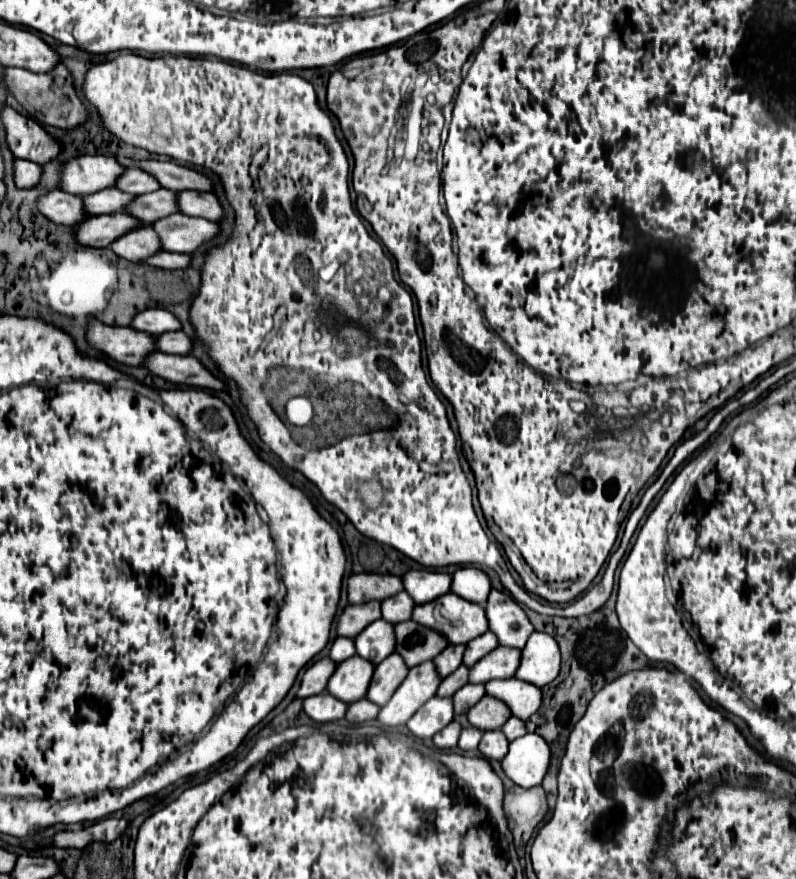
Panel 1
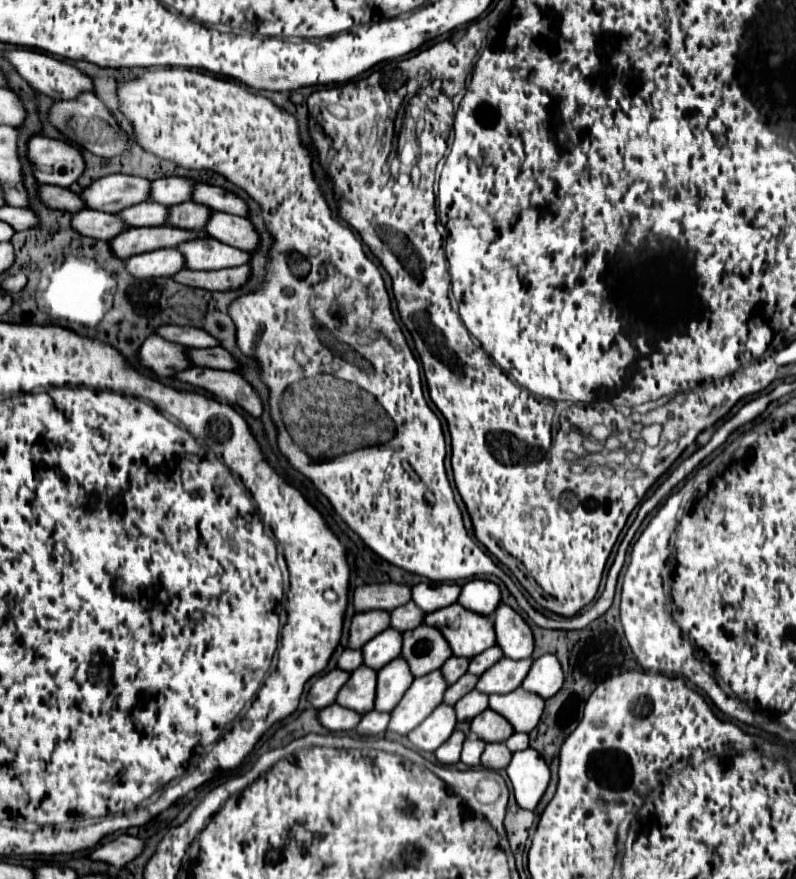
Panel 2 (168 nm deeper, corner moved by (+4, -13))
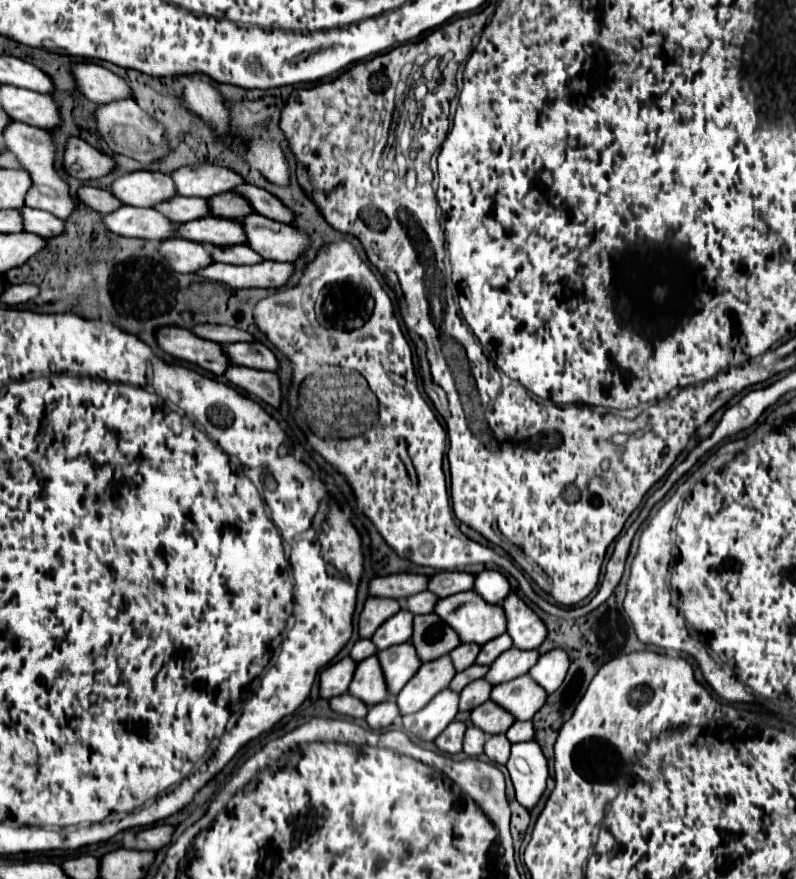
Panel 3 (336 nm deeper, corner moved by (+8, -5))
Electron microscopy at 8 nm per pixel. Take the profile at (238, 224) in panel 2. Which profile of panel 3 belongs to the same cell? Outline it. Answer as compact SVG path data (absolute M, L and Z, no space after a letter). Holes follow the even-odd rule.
M246 214L244 218L238 218L238 222L246 234L246 244L264 260L294 262L308 246L308 236L290 224L260 214Z

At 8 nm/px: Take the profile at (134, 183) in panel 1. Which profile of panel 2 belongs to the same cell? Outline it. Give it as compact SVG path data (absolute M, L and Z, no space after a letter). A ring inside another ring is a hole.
M172 176L172 178L158 178L152 182L152 200L174 206L186 200L192 200L192 186L196 186L194 178L186 176Z

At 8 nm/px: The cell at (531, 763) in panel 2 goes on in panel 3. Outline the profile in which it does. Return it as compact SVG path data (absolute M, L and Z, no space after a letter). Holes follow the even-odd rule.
M534 740L512 744L510 760L506 762L512 784L516 788L516 800L532 810L546 790L548 760Z

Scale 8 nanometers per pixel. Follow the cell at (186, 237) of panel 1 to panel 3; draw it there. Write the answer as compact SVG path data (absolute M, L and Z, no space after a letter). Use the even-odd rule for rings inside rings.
M248 244L208 246L208 252L210 252L214 262L226 262L226 264L254 264L254 262L262 262L264 260Z

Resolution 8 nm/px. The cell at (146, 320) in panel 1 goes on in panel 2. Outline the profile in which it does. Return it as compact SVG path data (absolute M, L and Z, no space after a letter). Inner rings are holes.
M162 326L156 330L156 334L168 338L170 342L178 342L186 348L214 348L220 344L206 330L194 326Z

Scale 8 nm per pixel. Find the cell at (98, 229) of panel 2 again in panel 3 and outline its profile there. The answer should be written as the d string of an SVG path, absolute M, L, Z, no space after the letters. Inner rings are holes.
M120 206L114 212L104 214L102 224L118 236L146 240L168 240L174 236L172 230L176 228L172 222L166 222L162 214L156 214L156 210L136 206Z

